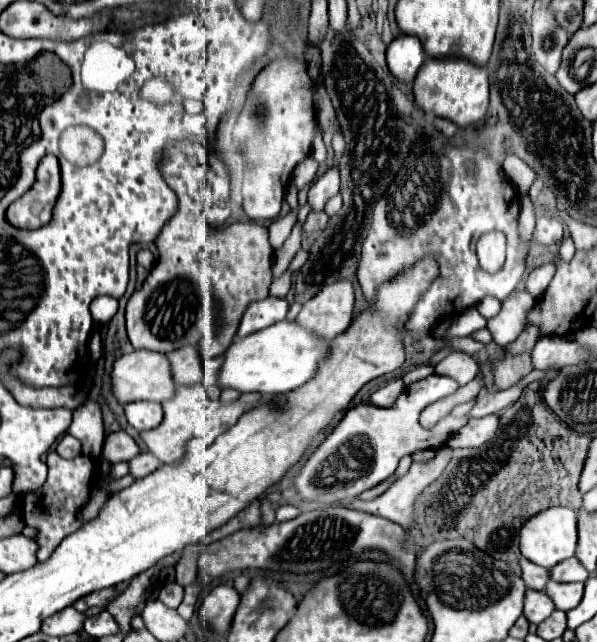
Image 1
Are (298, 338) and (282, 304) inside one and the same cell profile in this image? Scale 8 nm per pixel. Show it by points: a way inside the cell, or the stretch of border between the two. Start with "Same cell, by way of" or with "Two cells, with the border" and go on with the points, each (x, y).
Two cells, with the border (236, 339), (243, 339), (256, 331), (267, 329), (280, 321), (286, 320)

